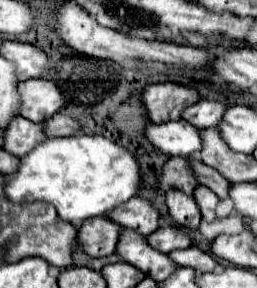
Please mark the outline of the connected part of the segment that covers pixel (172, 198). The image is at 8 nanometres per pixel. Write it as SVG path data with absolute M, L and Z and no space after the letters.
M169 188L165 196L167 196L169 214L173 216L173 220L183 228L197 230L201 214L199 214L199 206L197 206L193 194L181 194L181 190Z

